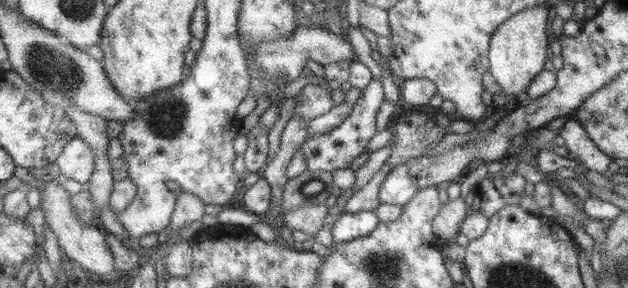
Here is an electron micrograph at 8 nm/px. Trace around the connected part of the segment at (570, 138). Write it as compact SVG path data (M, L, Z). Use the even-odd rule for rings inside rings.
M569 115L559 129L559 135L564 138L565 147L570 155L585 170L603 174L608 169L611 157L596 147L595 142L588 137L585 129L574 118L574 115Z

